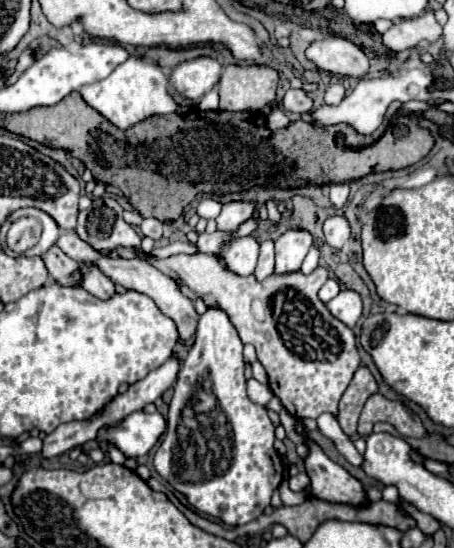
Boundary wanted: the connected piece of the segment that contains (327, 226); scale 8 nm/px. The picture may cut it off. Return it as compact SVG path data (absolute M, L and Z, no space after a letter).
M333 214L333 216L329 216L329 218L325 220L323 232L325 232L327 244L331 244L333 248L343 248L345 242L349 240L351 228L349 228L349 222L347 222L345 216Z

